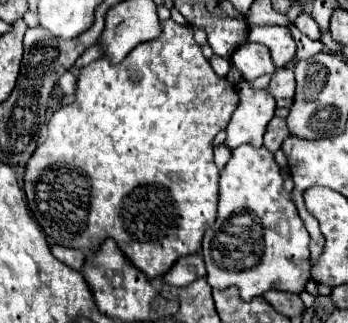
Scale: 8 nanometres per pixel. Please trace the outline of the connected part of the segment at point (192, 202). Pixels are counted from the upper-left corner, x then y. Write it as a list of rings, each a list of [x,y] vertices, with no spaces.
[[[167,19],[167,21],[161,21],[161,31],[163,31],[163,35],[159,35],[157,39],[151,39],[147,43],[141,43],[117,65],[111,65],[105,57],[101,57],[81,69],[79,81],[77,81],[77,91],[75,91],[75,101],[71,105],[57,109],[51,115],[51,119],[47,123],[47,129],[49,129],[47,139],[35,149],[35,153],[27,161],[25,185],[23,185],[23,191],[27,197],[27,207],[29,207],[31,215],[41,225],[45,235],[51,237],[57,245],[73,247],[73,249],[81,249],[81,251],[97,251],[105,239],[113,239],[121,247],[123,255],[131,261],[131,265],[135,265],[139,271],[143,271],[147,275],[147,279],[163,277],[163,273],[167,273],[179,257],[197,253],[201,247],[201,239],[207,229],[207,223],[209,225],[215,223],[217,193],[219,193],[219,169],[213,163],[211,141],[221,129],[227,127],[233,111],[239,105],[235,85],[229,83],[225,77],[215,75],[209,61],[203,57],[201,47],[195,43],[193,29],[189,25],[183,27],[183,25],[177,25],[173,19]]]

